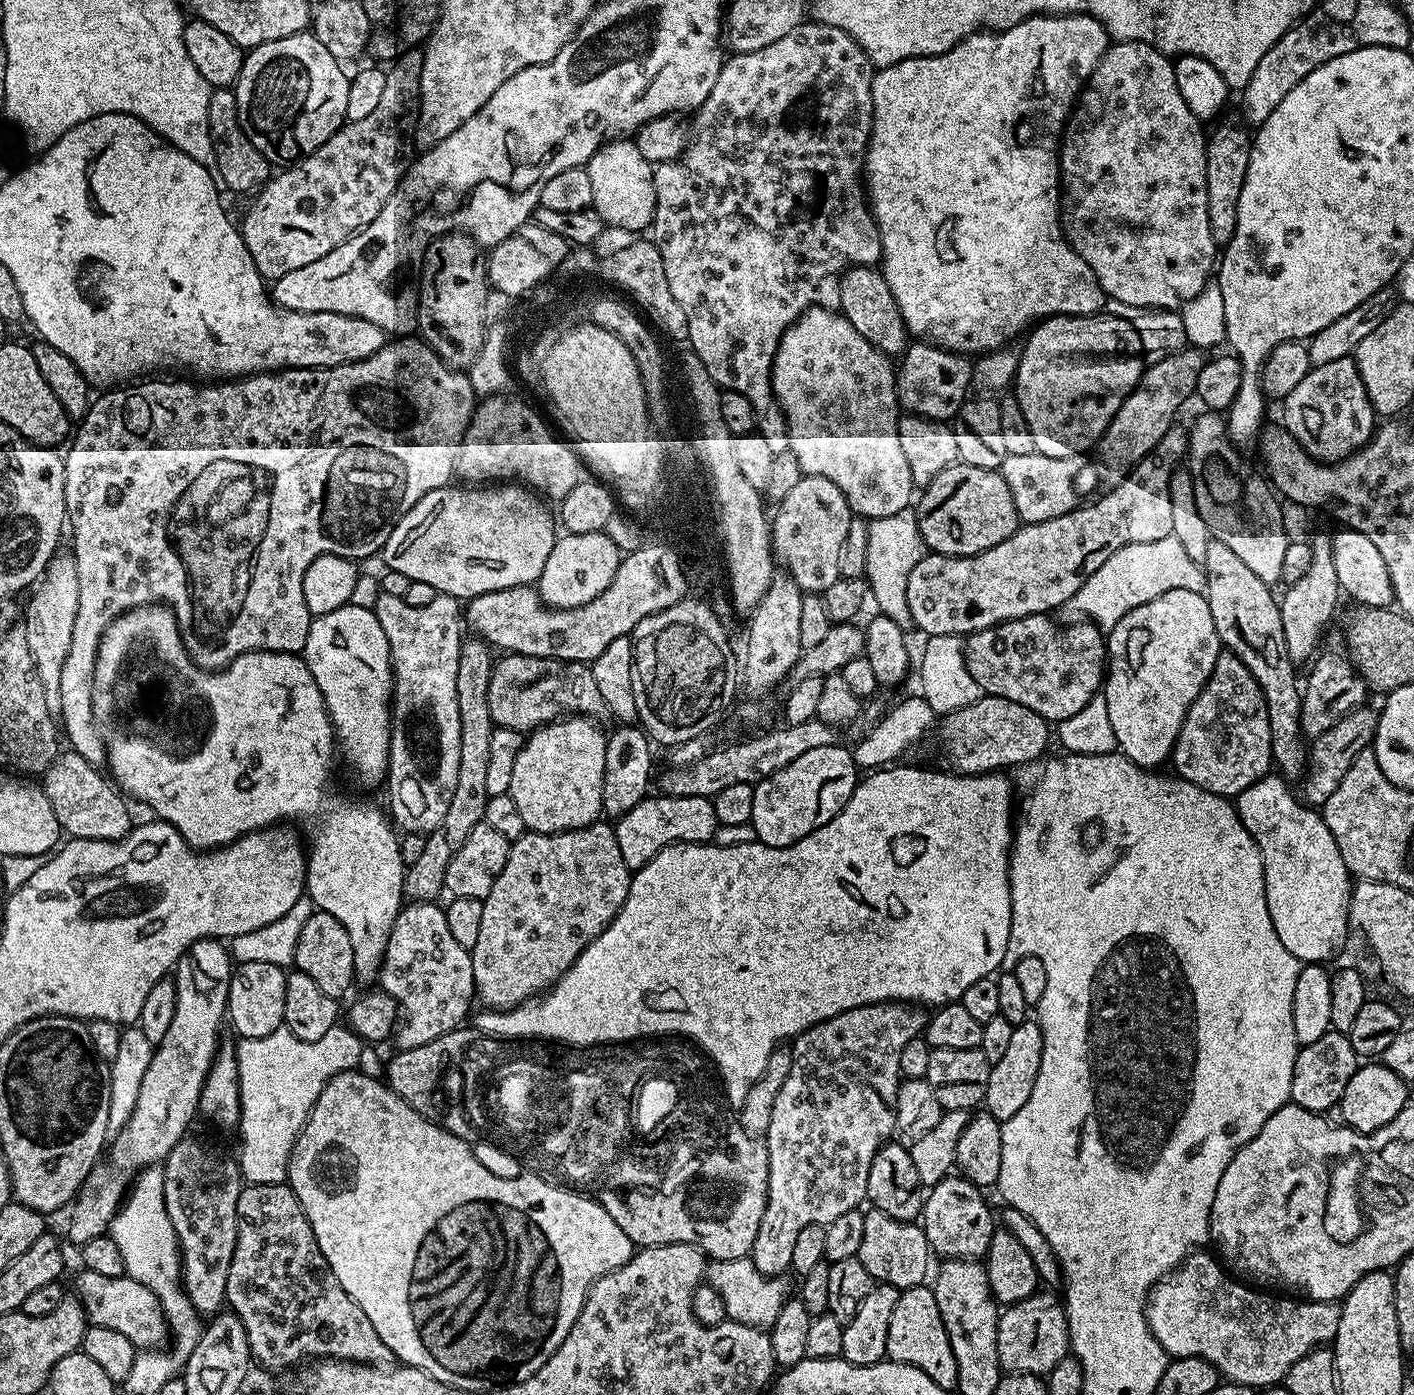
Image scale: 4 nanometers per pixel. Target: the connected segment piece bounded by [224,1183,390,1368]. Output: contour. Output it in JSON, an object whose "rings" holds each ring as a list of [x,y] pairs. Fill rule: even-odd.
{"rings":[[[287,1183],[241,1187],[236,1203],[236,1245],[224,1295],[227,1307],[245,1327],[251,1355],[268,1368],[299,1365],[309,1358],[357,1362],[389,1359],[388,1347],[378,1338],[378,1330],[370,1326],[370,1318],[334,1278],[334,1270],[330,1270]]]}

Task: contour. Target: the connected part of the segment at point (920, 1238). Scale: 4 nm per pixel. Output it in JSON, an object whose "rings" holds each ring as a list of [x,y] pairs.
{"rings":[[[874,1207],[864,1212],[864,1225],[855,1259],[860,1260],[866,1270],[870,1270],[873,1281],[901,1290],[921,1287],[930,1276],[928,1252],[930,1256],[930,1245],[919,1223],[895,1220]]]}

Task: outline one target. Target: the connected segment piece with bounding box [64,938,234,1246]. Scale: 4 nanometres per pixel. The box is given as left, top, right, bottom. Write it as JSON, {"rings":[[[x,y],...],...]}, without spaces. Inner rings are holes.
{"rings":[[[209,938],[199,940],[188,947],[188,951],[180,957],[174,969],[174,979],[176,981],[176,1005],[174,1006],[174,1018],[170,1022],[170,1027],[166,1029],[166,1035],[162,1042],[155,1044],[150,1058],[150,1067],[146,1070],[146,1075],[142,1080],[142,1087],[138,1090],[138,1102],[130,1114],[130,1118],[124,1127],[119,1129],[119,1136],[116,1144],[107,1153],[108,1161],[93,1164],[88,1172],[88,1177],[84,1179],[80,1191],[75,1199],[66,1209],[68,1215],[68,1225],[64,1232],[76,1243],[82,1246],[90,1238],[98,1238],[105,1235],[112,1227],[112,1219],[120,1210],[120,1205],[126,1199],[126,1193],[130,1185],[135,1181],[137,1175],[145,1168],[151,1168],[167,1160],[170,1150],[179,1140],[185,1139],[188,1123],[193,1116],[200,1111],[200,1095],[202,1086],[206,1082],[209,1070],[212,1069],[212,1062],[216,1059],[217,1051],[222,1043],[220,1037],[220,1023],[223,1025],[228,1011],[228,991],[232,981],[234,971],[234,961],[232,953],[227,947],[224,948],[219,939]]]}

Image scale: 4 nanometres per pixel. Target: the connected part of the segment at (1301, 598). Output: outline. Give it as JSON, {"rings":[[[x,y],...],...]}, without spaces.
{"rings":[[[1313,535],[1310,540],[1312,547],[1312,565],[1298,582],[1287,585],[1283,590],[1284,597],[1279,597],[1279,606],[1282,616],[1282,627],[1285,630],[1286,650],[1290,654],[1293,665],[1307,665],[1317,655],[1321,647],[1320,635],[1324,627],[1336,612],[1336,603],[1342,600],[1338,574],[1334,571],[1332,561],[1332,542],[1327,535]]]}

